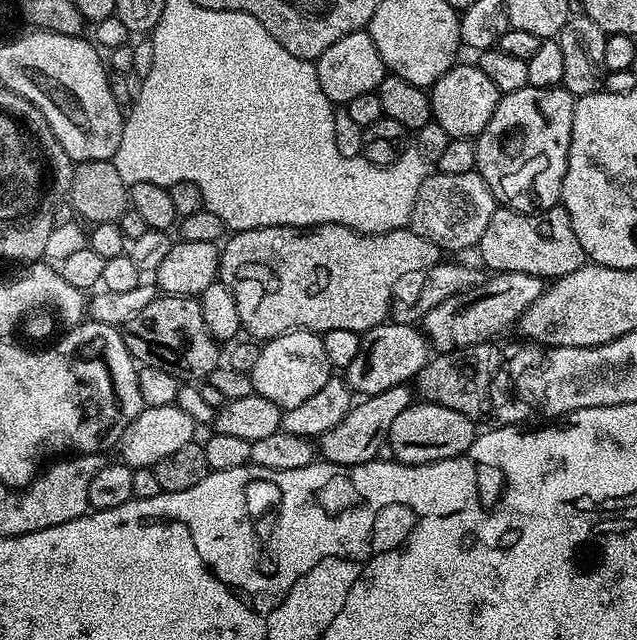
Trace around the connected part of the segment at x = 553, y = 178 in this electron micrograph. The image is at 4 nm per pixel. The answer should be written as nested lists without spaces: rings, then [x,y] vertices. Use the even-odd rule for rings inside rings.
[[[527,85],[498,97],[495,112],[491,120],[487,120],[487,128],[483,128],[483,132],[475,139],[476,171],[502,207],[518,210],[520,214],[536,214],[539,210],[550,210],[552,206],[560,203],[563,180],[569,167],[574,101],[574,95],[561,86],[535,88]]]

